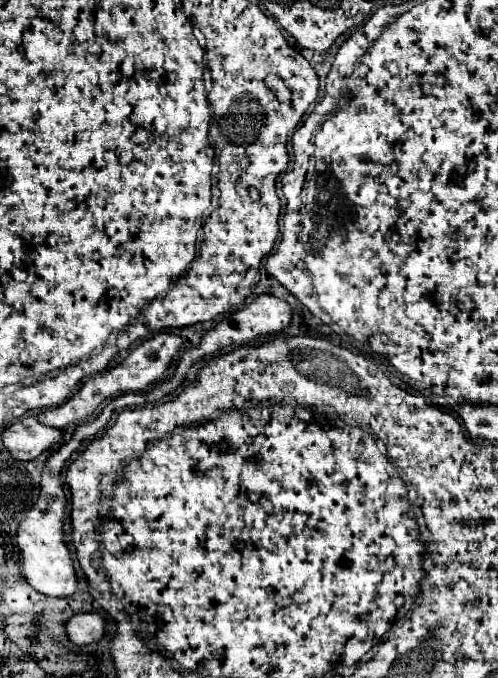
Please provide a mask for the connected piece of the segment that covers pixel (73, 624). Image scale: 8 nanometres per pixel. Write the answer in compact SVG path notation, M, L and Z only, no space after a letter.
M80 613L66 619L64 627L66 627L66 637L74 645L90 645L104 637L106 621L98 613Z

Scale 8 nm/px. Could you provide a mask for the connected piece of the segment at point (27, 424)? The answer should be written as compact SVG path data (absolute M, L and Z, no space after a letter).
M24 417L2 431L6 451L18 461L32 461L54 443L60 443L62 431L38 423L34 417Z

